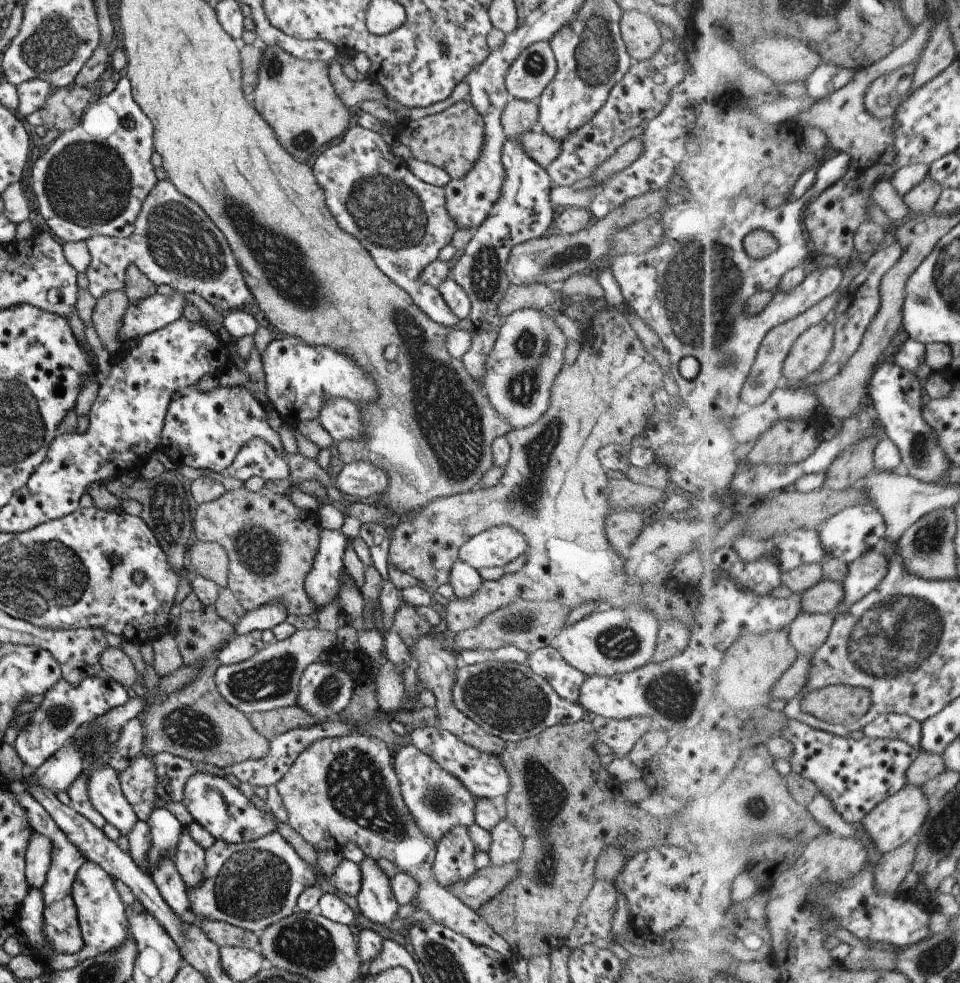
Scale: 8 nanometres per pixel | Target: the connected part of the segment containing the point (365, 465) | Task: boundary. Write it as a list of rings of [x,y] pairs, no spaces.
[[[354,460],[339,474],[332,475],[333,485],[348,496],[378,498],[388,490],[388,474],[368,460]]]

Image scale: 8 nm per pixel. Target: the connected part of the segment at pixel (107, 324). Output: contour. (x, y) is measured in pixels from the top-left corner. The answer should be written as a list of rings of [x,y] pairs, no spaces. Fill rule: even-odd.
[[[122,290],[106,294],[96,302],[92,314],[93,327],[110,356],[122,350],[118,334],[120,334],[122,318],[126,316],[128,306],[129,300]]]

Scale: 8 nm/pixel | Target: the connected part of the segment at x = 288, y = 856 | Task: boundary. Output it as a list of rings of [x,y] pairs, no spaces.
[[[278,832],[266,834],[253,842],[240,845],[216,840],[206,852],[206,868],[204,868],[204,882],[196,886],[196,890],[188,888],[190,910],[196,914],[196,919],[223,921],[249,933],[262,934],[268,926],[287,918],[297,906],[299,894],[309,885],[317,885],[316,872],[308,866],[295,849],[282,838]]]

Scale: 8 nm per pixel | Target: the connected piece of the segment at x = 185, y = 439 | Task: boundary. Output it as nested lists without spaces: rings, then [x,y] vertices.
[[[186,386],[176,392],[176,396],[171,402],[164,420],[162,434],[160,436],[161,445],[159,451],[169,455],[178,465],[189,466],[195,469],[212,470],[222,473],[228,469],[234,458],[252,439],[262,439],[272,446],[273,450],[286,458],[281,439],[277,432],[273,431],[268,424],[267,412],[264,407],[254,398],[245,387],[224,388],[218,386],[210,392],[201,392],[197,386]]]

